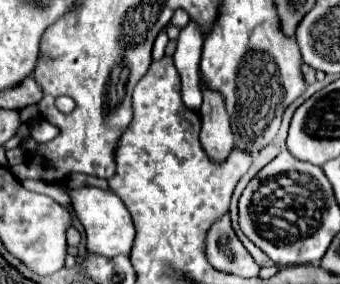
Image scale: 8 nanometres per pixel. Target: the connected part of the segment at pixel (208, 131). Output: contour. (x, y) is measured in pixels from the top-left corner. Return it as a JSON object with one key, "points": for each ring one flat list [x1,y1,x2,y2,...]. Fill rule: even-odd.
{"points":[[201,84,203,92,203,106,199,110,201,116,201,148,211,158,211,162,225,162,229,152,233,150,233,132,229,124,229,116,223,104,223,96,213,90,205,90,205,84]]}

